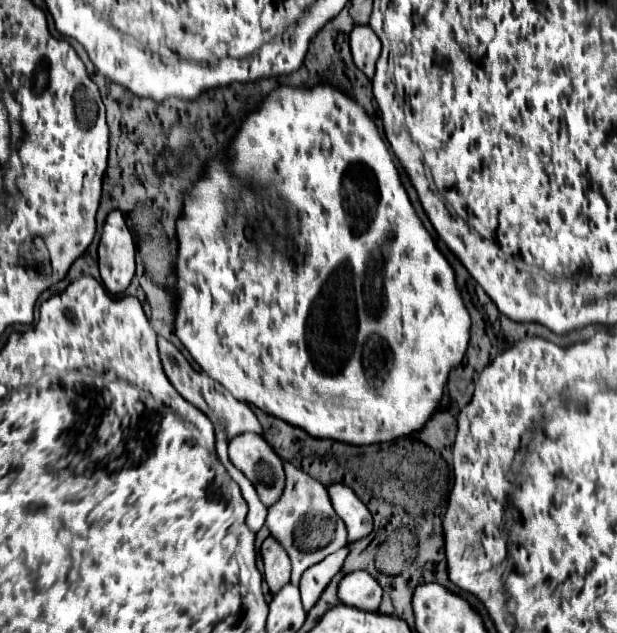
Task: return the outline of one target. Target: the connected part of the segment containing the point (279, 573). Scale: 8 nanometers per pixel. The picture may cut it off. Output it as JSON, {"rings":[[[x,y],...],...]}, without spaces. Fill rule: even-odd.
{"rings":[[[272,536],[262,542],[260,554],[264,562],[264,580],[268,582],[270,592],[276,594],[284,584],[290,582],[290,558]]]}

